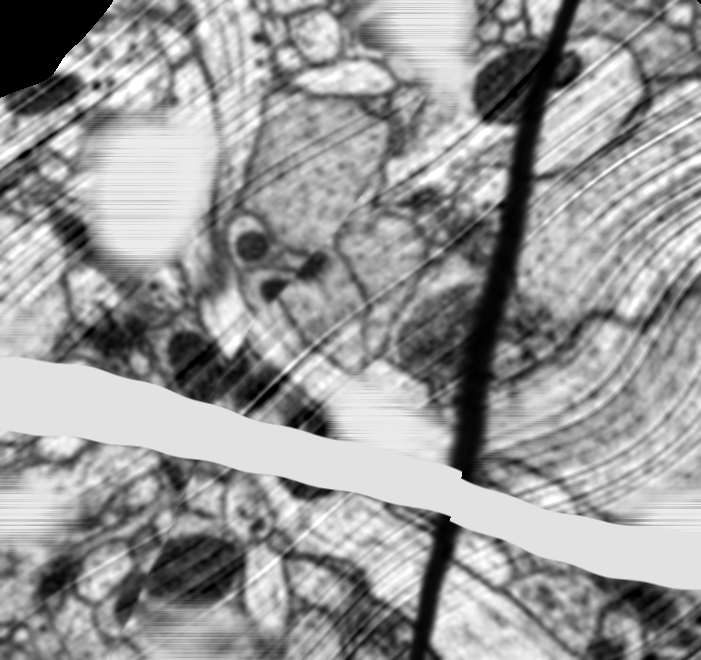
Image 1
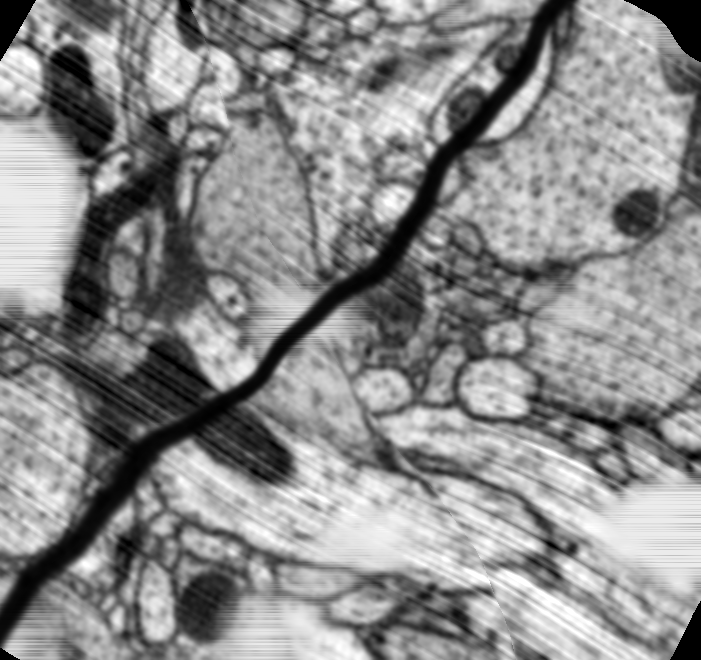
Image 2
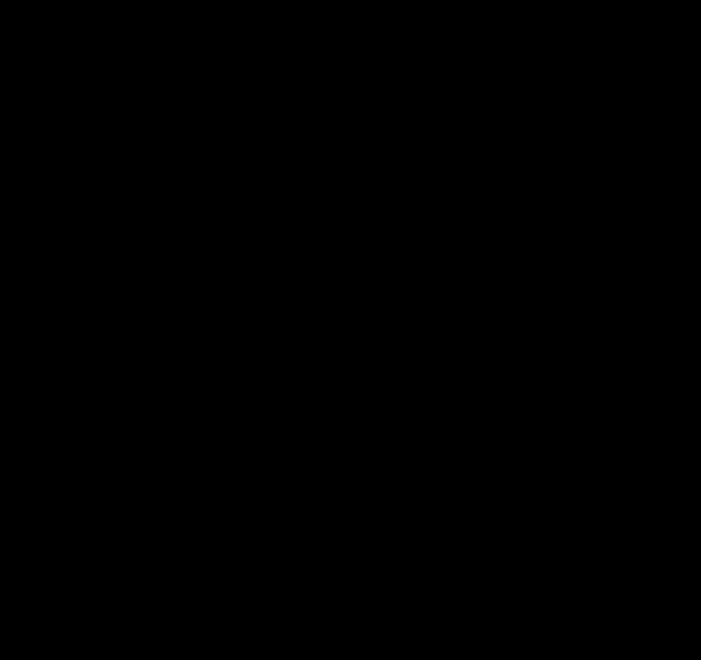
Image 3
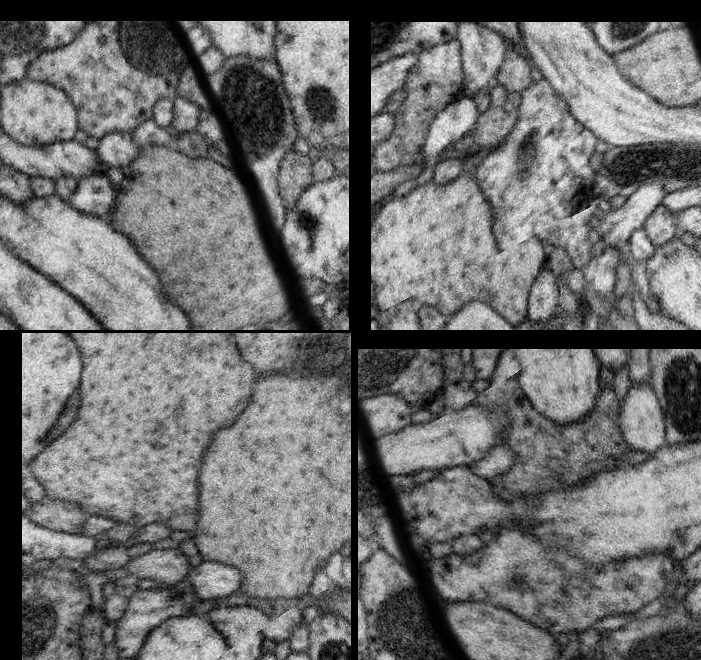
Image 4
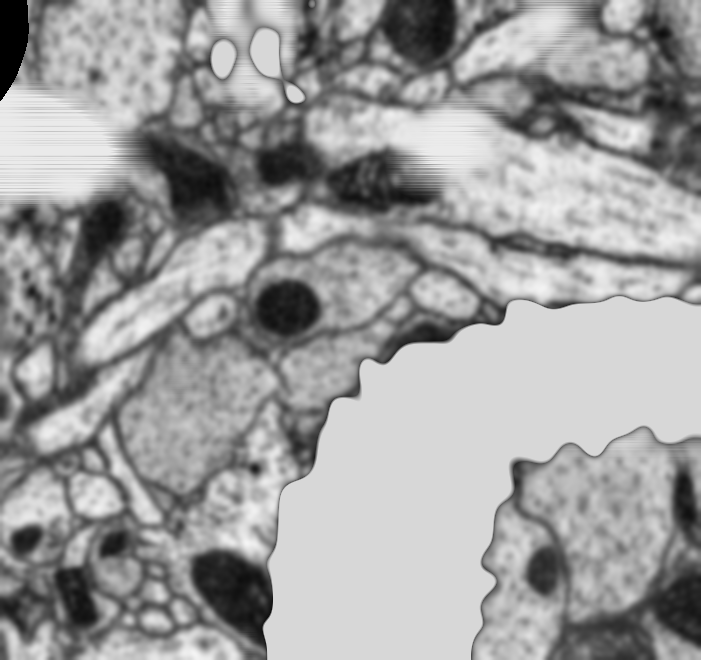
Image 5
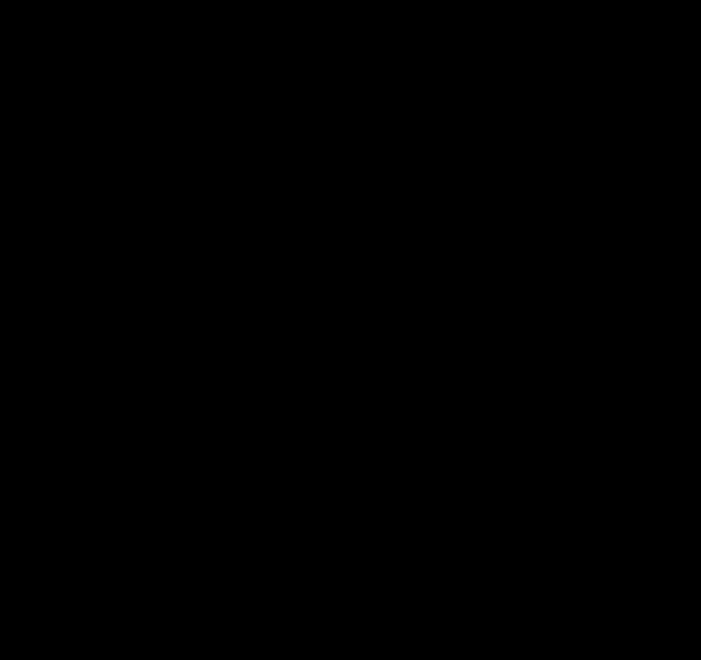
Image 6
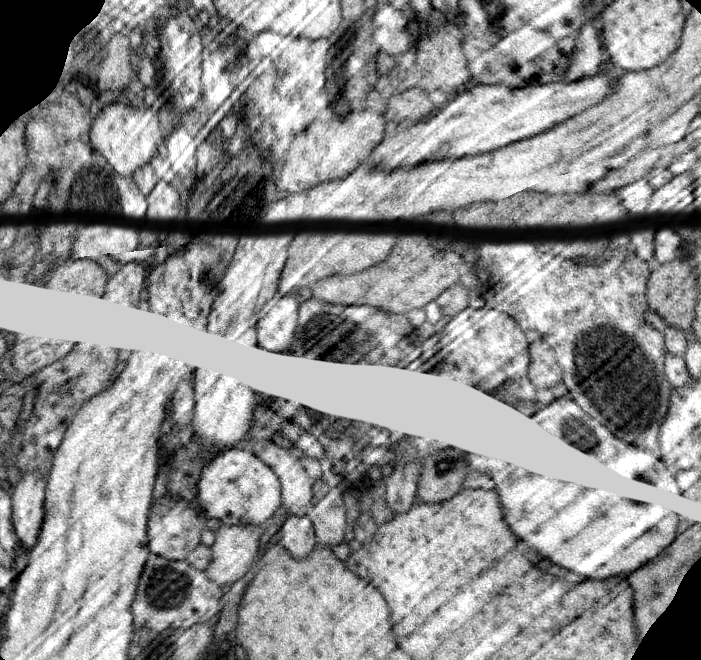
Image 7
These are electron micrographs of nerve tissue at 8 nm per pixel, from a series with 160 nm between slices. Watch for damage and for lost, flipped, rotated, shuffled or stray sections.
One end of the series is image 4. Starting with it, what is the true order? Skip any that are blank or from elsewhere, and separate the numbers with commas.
4, 7, 1, 5, 2

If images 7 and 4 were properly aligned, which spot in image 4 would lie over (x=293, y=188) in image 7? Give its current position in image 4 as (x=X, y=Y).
(x=587, y=129)

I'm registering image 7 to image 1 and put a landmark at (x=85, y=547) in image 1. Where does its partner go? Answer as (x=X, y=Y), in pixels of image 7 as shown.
(x=133, y=103)

